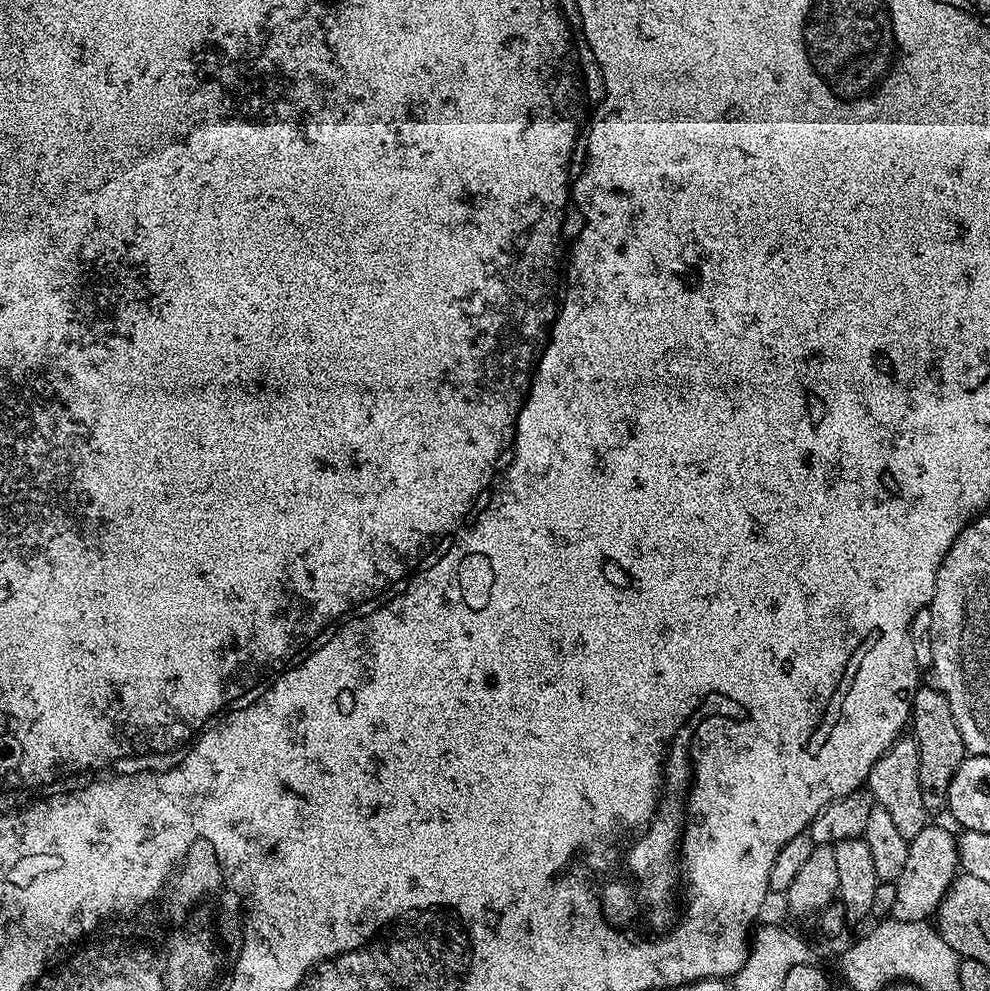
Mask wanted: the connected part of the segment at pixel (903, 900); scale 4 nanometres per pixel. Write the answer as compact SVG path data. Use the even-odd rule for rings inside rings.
M936 822L927 824L922 834L918 834L908 842L906 867L894 882L896 893L891 919L902 922L927 921L940 907L949 886L956 880L959 868L960 849L954 832L952 836L950 829L939 828Z

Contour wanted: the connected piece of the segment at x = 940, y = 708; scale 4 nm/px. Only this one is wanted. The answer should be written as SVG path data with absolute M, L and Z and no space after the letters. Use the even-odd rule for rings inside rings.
M935 686L924 687L917 687L910 701L910 735L918 746L918 787L922 790L922 806L926 806L929 814L936 814L940 811L943 813L948 807L950 782L964 760L966 749L962 742L962 733L958 731L958 722L954 722L950 702L946 702L946 694L942 694Z

